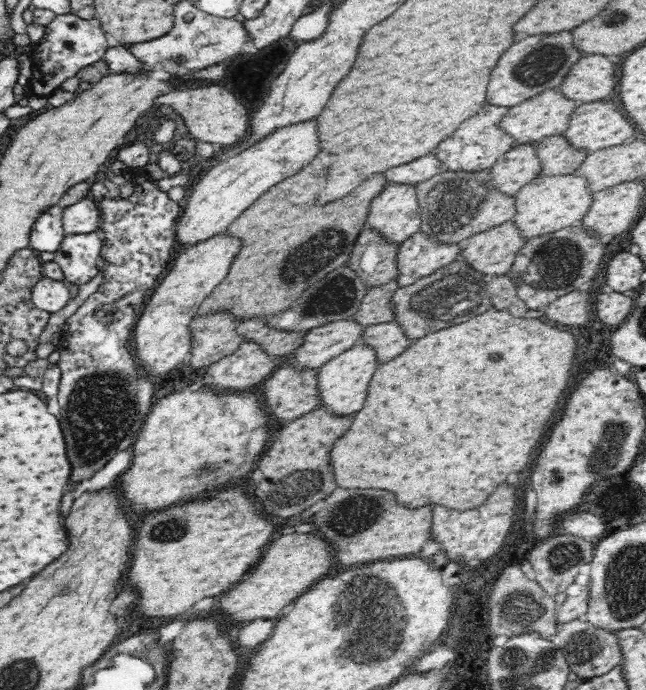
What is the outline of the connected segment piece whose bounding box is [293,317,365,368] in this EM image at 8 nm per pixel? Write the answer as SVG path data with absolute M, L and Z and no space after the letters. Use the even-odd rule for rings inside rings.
M342 317L326 321L326 324L312 328L306 342L298 348L294 363L319 367L358 344L365 334L365 326L354 317Z

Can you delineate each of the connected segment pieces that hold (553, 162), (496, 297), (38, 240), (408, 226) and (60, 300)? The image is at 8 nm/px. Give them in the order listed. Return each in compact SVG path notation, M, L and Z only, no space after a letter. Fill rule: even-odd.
M566 134L545 136L536 143L542 157L542 172L551 175L576 173L582 162L590 156L590 149L574 145Z
M512 273L494 275L487 278L487 290L491 293L492 304L497 309L509 308L510 313L524 317L531 310L526 300L519 296L517 280Z
M58 206L52 207L34 224L30 236L30 247L38 254L40 252L55 254L60 250L67 235L63 225L63 209Z
M418 181L392 182L370 204L367 226L378 227L402 242L421 230Z
M44 278L33 291L33 303L44 313L56 314L70 302L68 284Z

